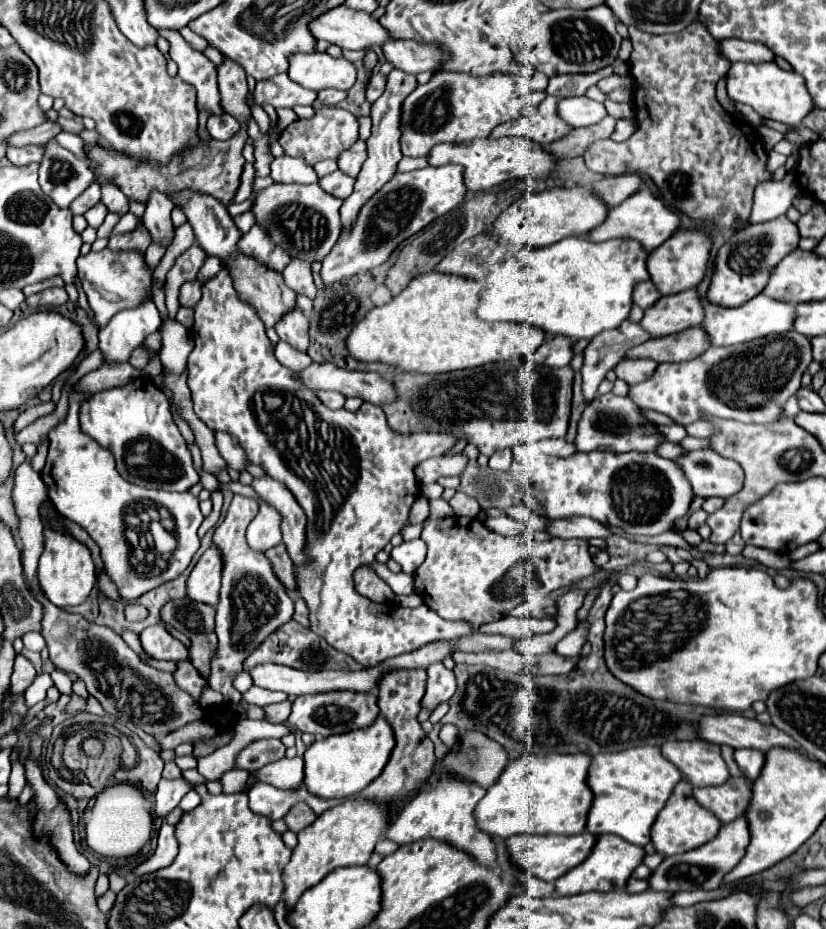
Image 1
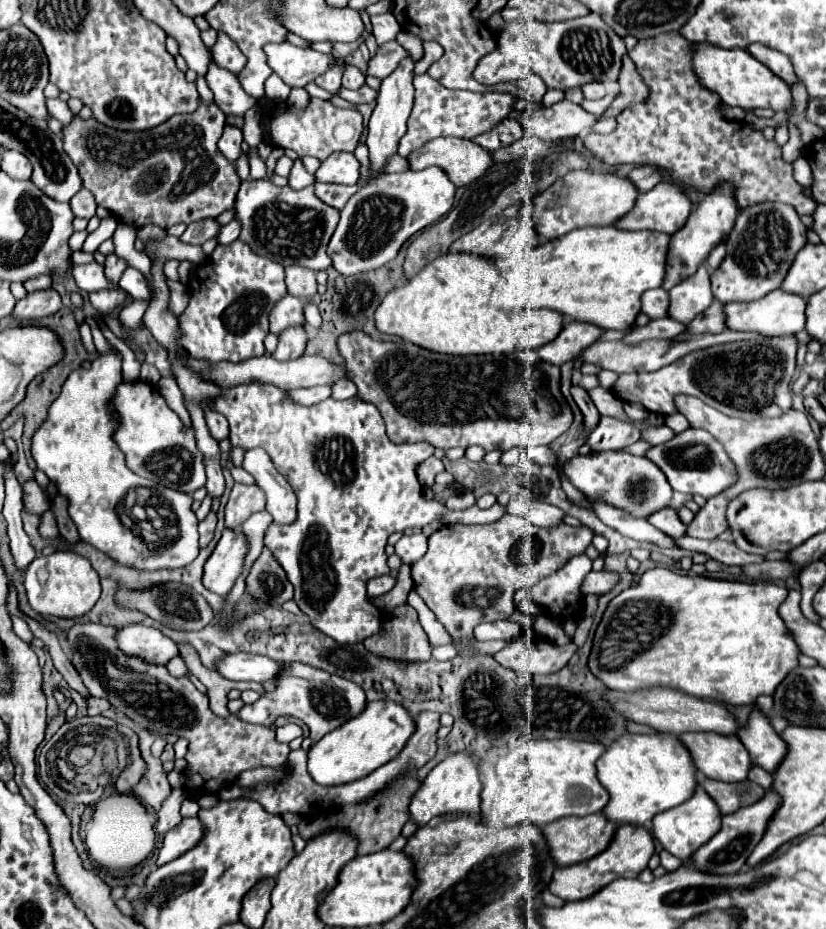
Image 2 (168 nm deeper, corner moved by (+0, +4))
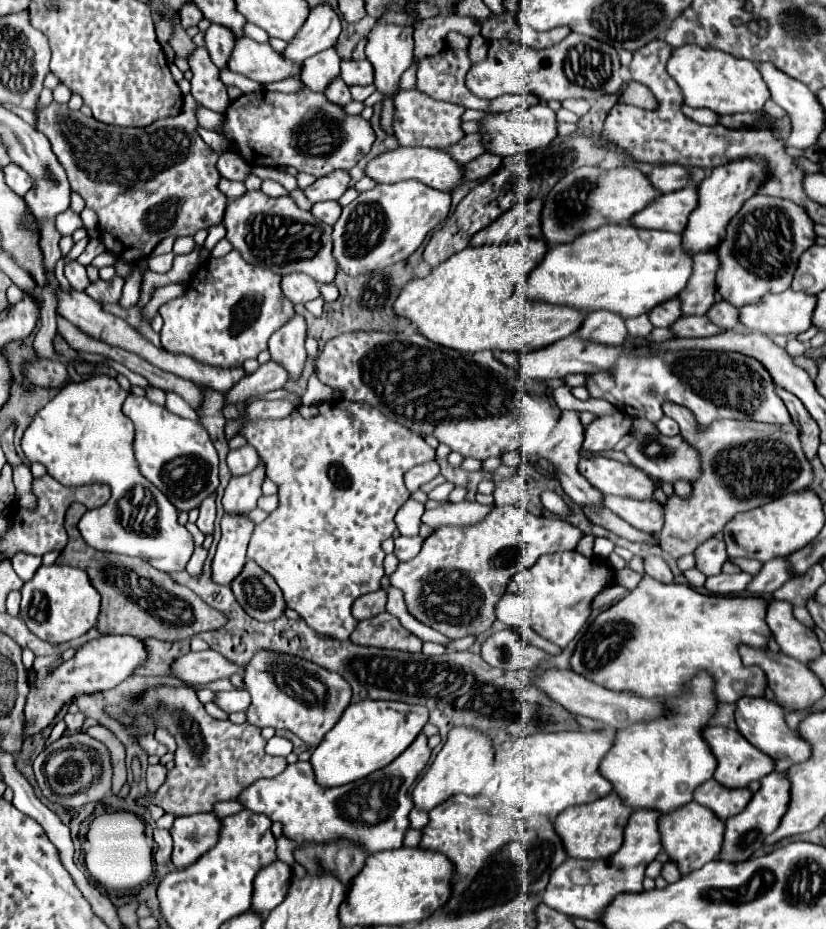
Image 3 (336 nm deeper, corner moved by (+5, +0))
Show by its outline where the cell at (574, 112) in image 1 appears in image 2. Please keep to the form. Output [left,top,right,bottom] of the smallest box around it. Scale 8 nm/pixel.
[519,99,597,141]

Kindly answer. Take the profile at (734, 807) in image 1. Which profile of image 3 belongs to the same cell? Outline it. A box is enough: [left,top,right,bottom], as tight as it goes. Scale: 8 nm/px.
[694,779,752,821]

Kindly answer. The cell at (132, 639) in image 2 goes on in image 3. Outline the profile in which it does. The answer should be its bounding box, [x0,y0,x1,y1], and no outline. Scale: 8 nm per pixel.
[26,635,150,735]

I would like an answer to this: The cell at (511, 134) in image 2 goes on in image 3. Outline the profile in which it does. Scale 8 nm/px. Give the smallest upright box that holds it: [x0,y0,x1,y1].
[448,135,486,165]

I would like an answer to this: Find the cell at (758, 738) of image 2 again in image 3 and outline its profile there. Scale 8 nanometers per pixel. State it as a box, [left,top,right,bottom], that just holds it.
[736,697,810,771]

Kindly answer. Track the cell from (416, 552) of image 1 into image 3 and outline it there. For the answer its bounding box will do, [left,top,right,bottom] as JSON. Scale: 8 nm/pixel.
[394,535,424,561]

